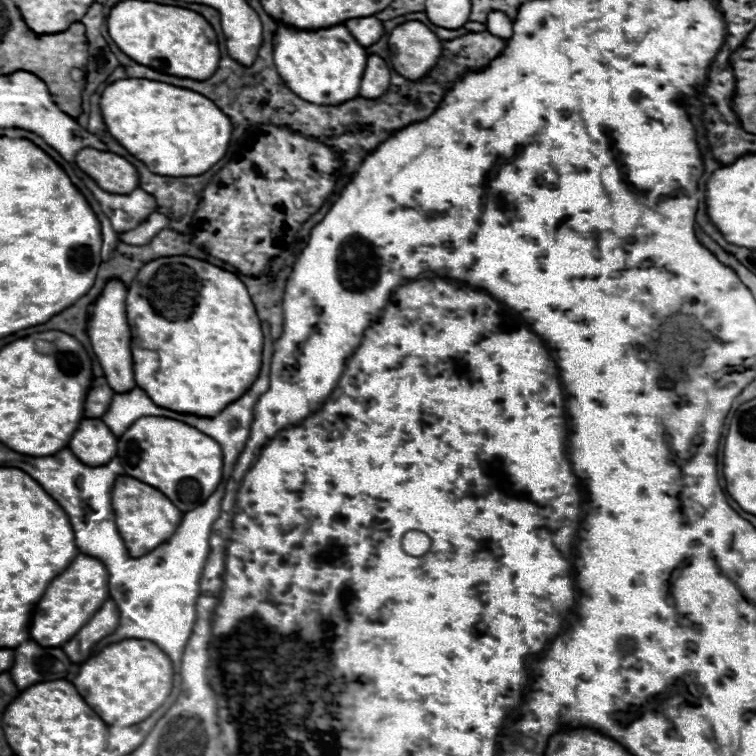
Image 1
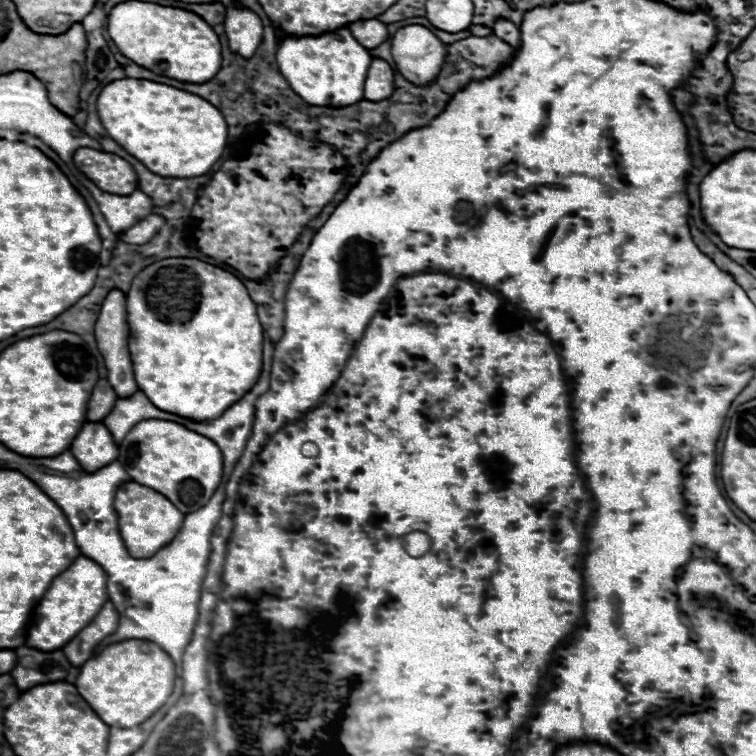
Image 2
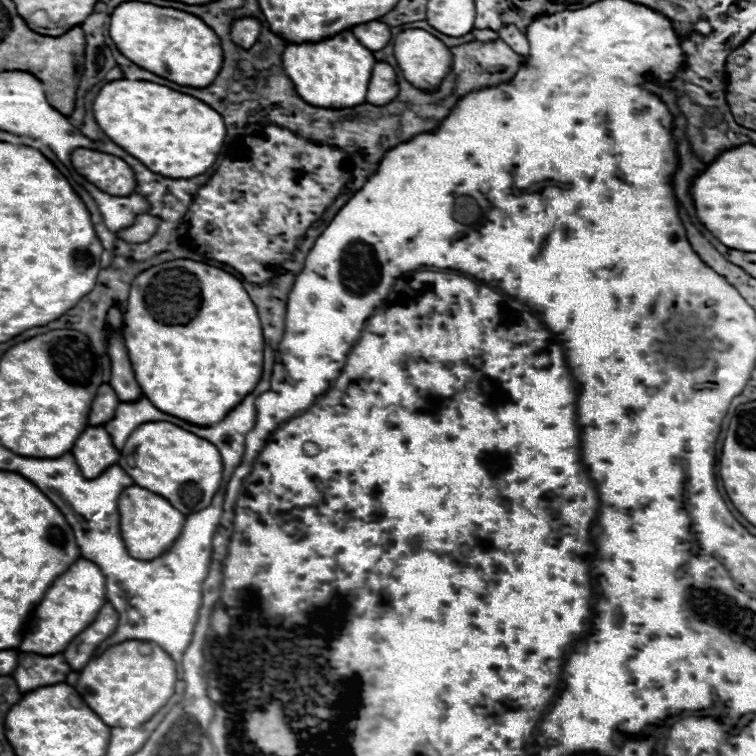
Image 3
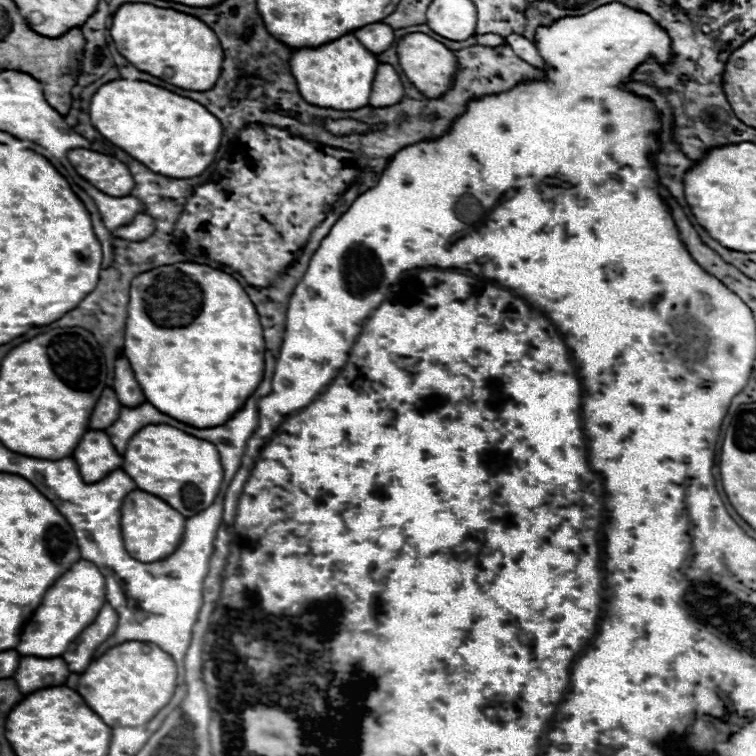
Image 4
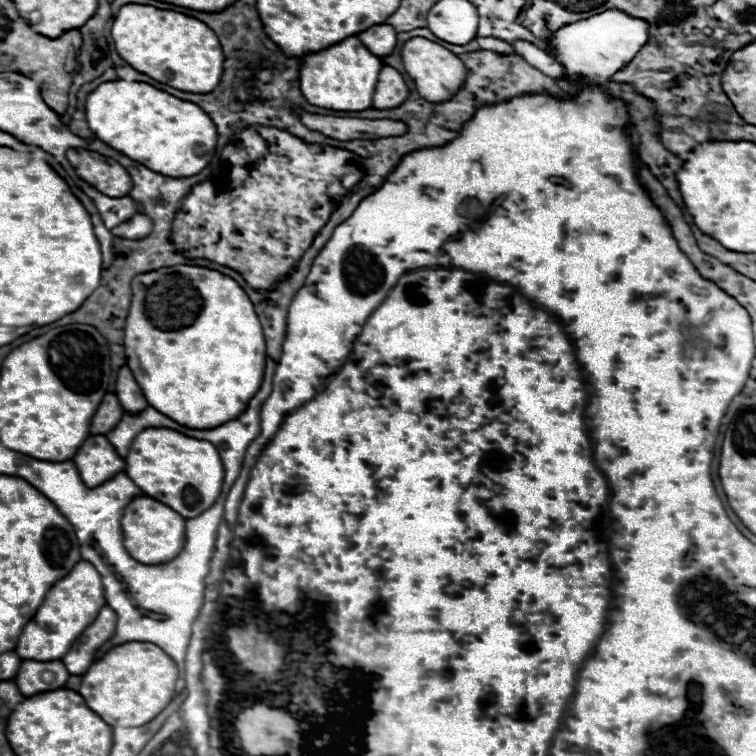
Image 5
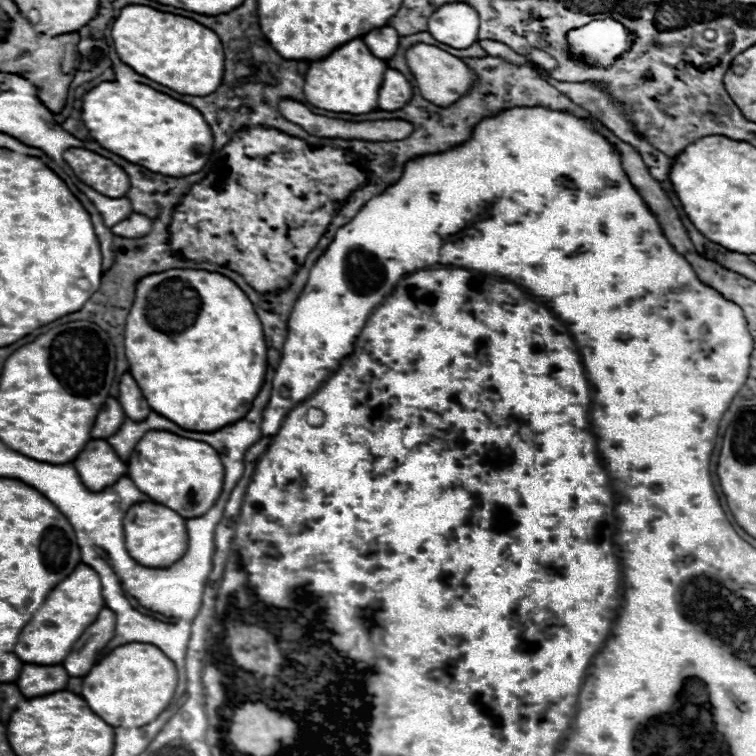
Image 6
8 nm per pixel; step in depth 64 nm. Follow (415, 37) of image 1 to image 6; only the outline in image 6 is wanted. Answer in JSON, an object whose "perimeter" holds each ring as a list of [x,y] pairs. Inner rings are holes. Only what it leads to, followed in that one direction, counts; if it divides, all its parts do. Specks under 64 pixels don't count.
{"perimeter":[[[424,42],[412,44],[406,50],[406,64],[418,84],[422,98],[428,98],[428,102],[436,102],[438,106],[450,106],[450,102],[456,102],[456,98],[460,98],[460,94],[464,94],[464,90],[472,86],[472,78],[476,78],[460,58]]]}

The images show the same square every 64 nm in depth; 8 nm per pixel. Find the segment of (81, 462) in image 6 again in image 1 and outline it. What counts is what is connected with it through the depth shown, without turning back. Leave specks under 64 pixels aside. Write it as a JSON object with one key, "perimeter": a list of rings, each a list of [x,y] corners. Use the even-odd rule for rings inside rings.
{"perimeter":[[[84,418],[68,448],[88,466],[102,466],[116,456],[116,436],[100,418]]]}

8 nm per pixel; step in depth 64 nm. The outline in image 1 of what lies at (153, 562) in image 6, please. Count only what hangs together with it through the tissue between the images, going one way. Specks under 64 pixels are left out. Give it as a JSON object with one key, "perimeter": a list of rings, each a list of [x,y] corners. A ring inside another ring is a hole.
{"perimeter":[[[118,476],[112,486],[112,510],[114,510],[114,522],[118,526],[120,536],[124,538],[124,544],[132,556],[144,556],[152,552],[156,546],[166,542],[176,526],[182,520],[182,512],[160,494],[160,490],[132,478],[132,476]]]}

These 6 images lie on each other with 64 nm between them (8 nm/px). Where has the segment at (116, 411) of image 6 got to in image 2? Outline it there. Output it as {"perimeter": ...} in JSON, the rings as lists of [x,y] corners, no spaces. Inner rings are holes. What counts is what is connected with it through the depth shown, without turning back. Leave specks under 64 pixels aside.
{"perimeter":[[[98,380],[96,386],[94,386],[94,390],[92,390],[92,396],[90,396],[90,400],[88,400],[86,418],[88,418],[90,422],[100,422],[100,420],[104,420],[104,418],[110,414],[110,410],[112,410],[112,406],[114,406],[116,398],[118,398],[118,396],[116,396],[116,392],[112,390],[112,386],[110,386],[106,380]]]}

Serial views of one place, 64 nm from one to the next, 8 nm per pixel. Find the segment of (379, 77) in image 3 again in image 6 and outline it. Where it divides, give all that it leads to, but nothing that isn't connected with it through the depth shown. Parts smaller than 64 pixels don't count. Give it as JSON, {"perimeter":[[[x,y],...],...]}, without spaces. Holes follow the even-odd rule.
{"perimeter":[[[388,68],[384,72],[384,80],[378,92],[380,110],[398,110],[400,106],[408,104],[408,98],[412,98],[410,82],[398,70]]]}

